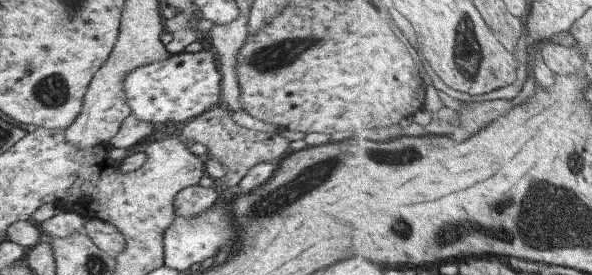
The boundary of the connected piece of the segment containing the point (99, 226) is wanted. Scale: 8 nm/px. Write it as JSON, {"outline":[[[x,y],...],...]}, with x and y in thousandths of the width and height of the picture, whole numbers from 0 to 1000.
{"outline":[[[142,793],[139,818],[139,840],[145,847],[155,887],[182,931],[196,938],[206,916],[209,862],[199,847],[193,818],[157,793]]]}

